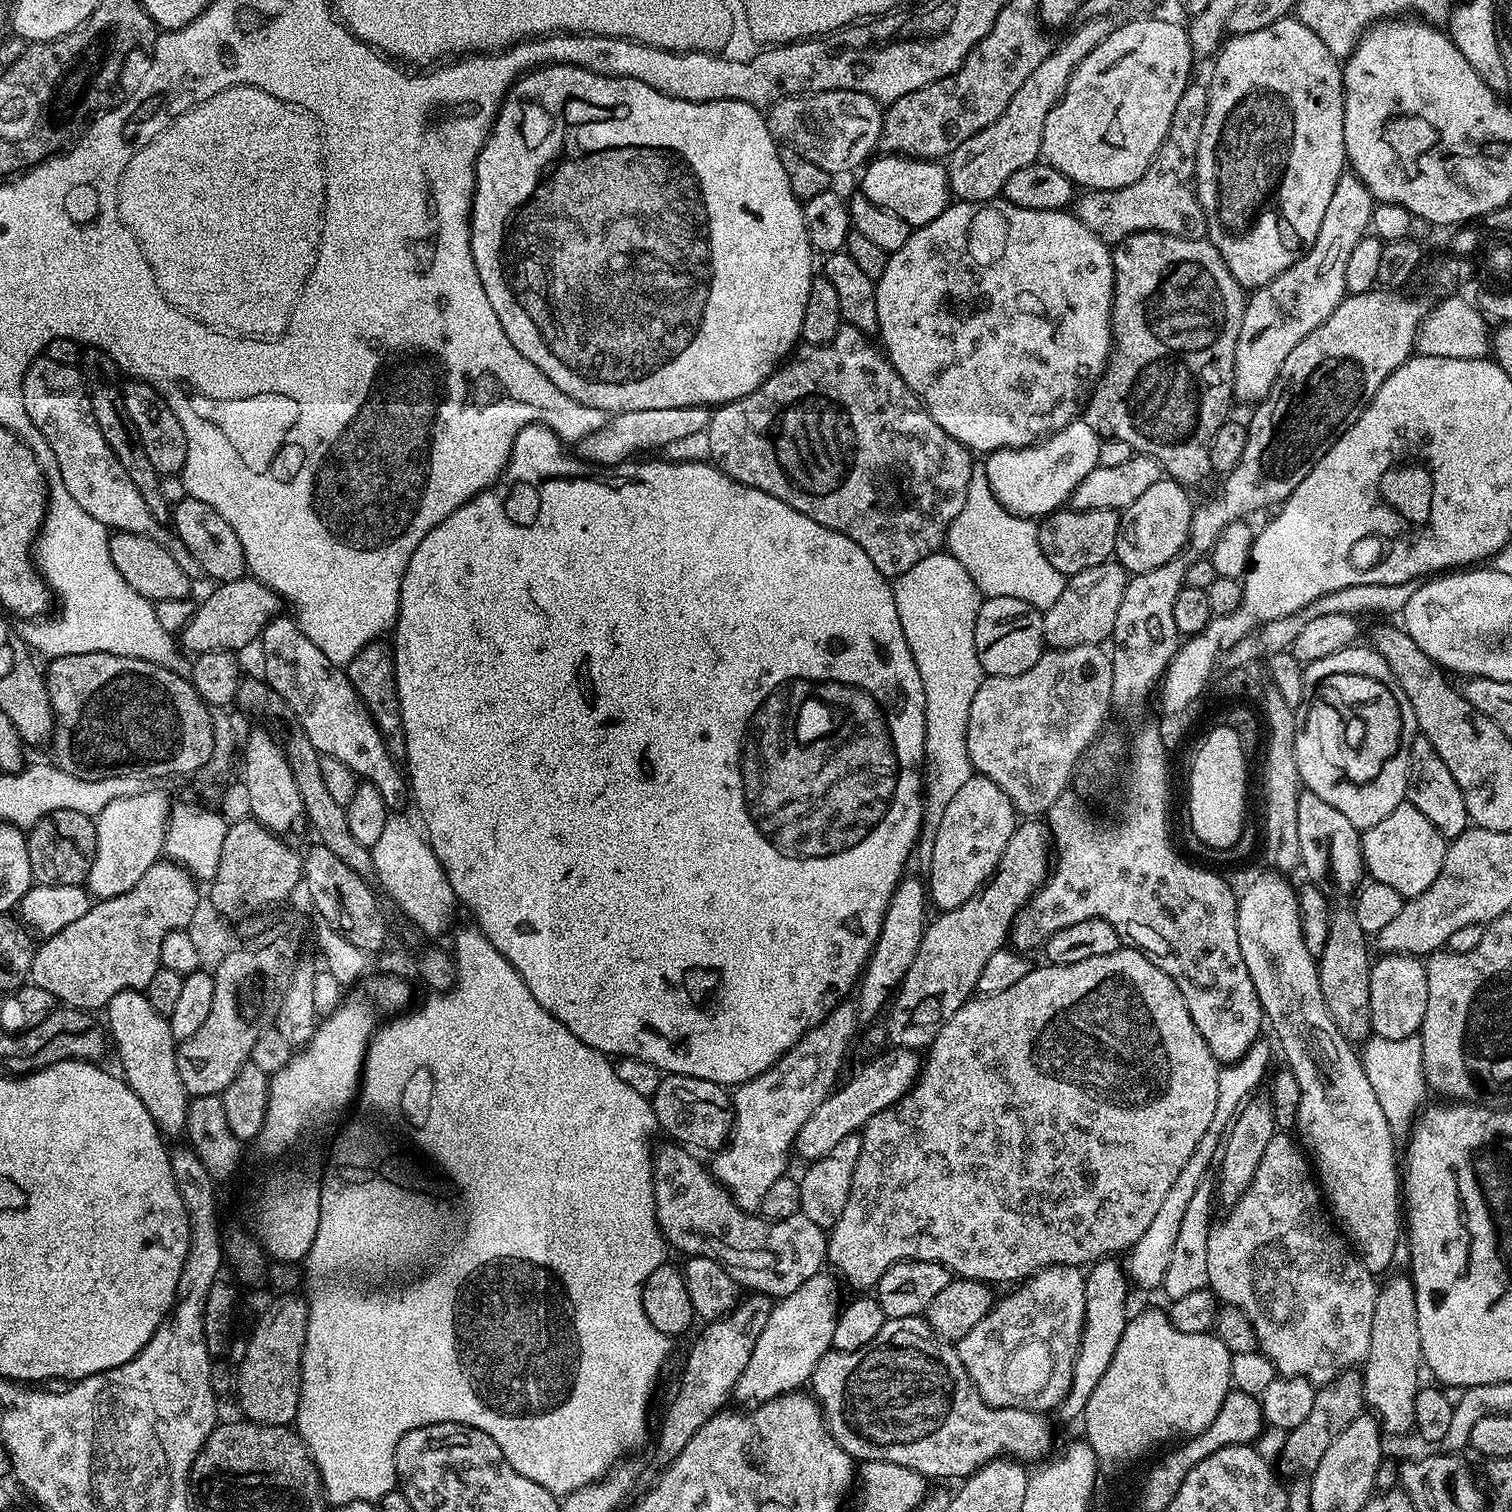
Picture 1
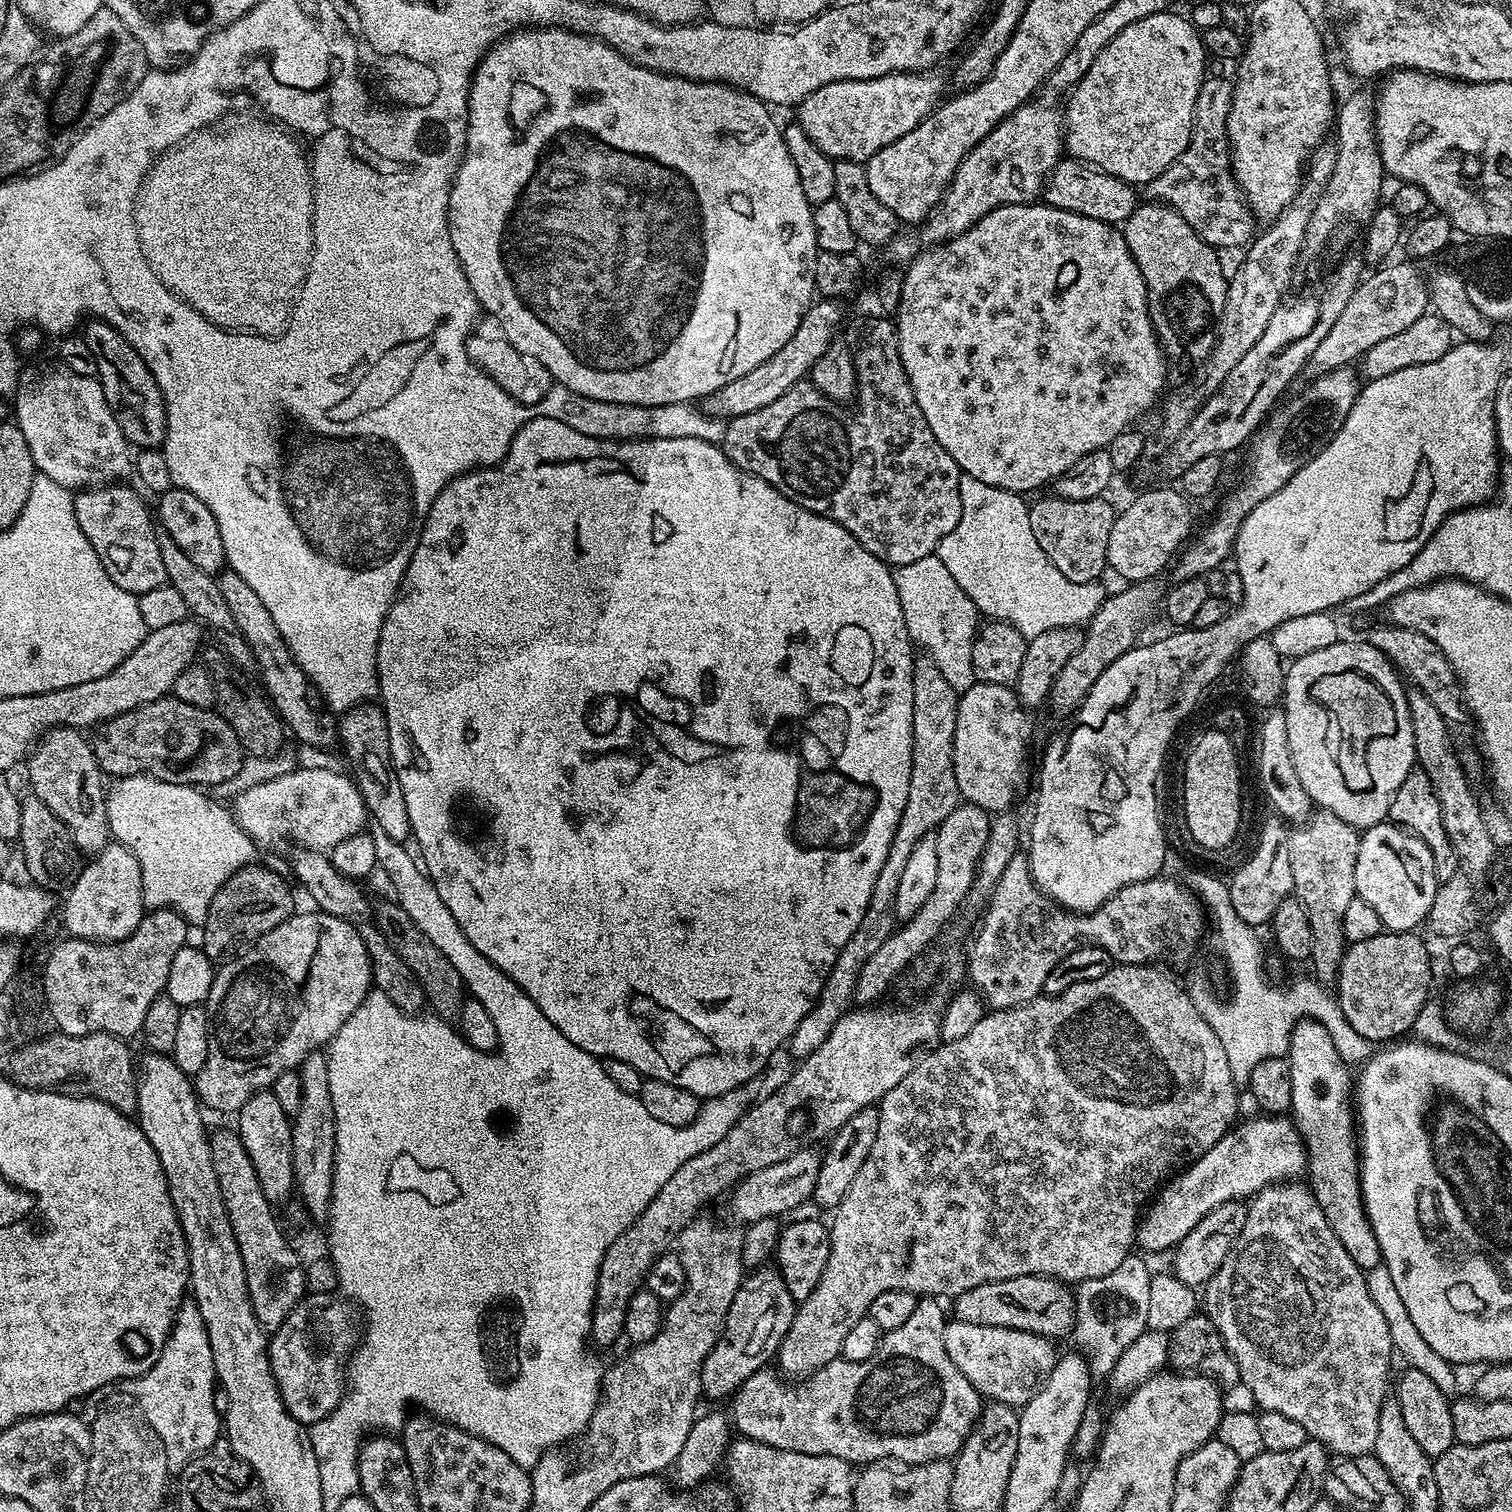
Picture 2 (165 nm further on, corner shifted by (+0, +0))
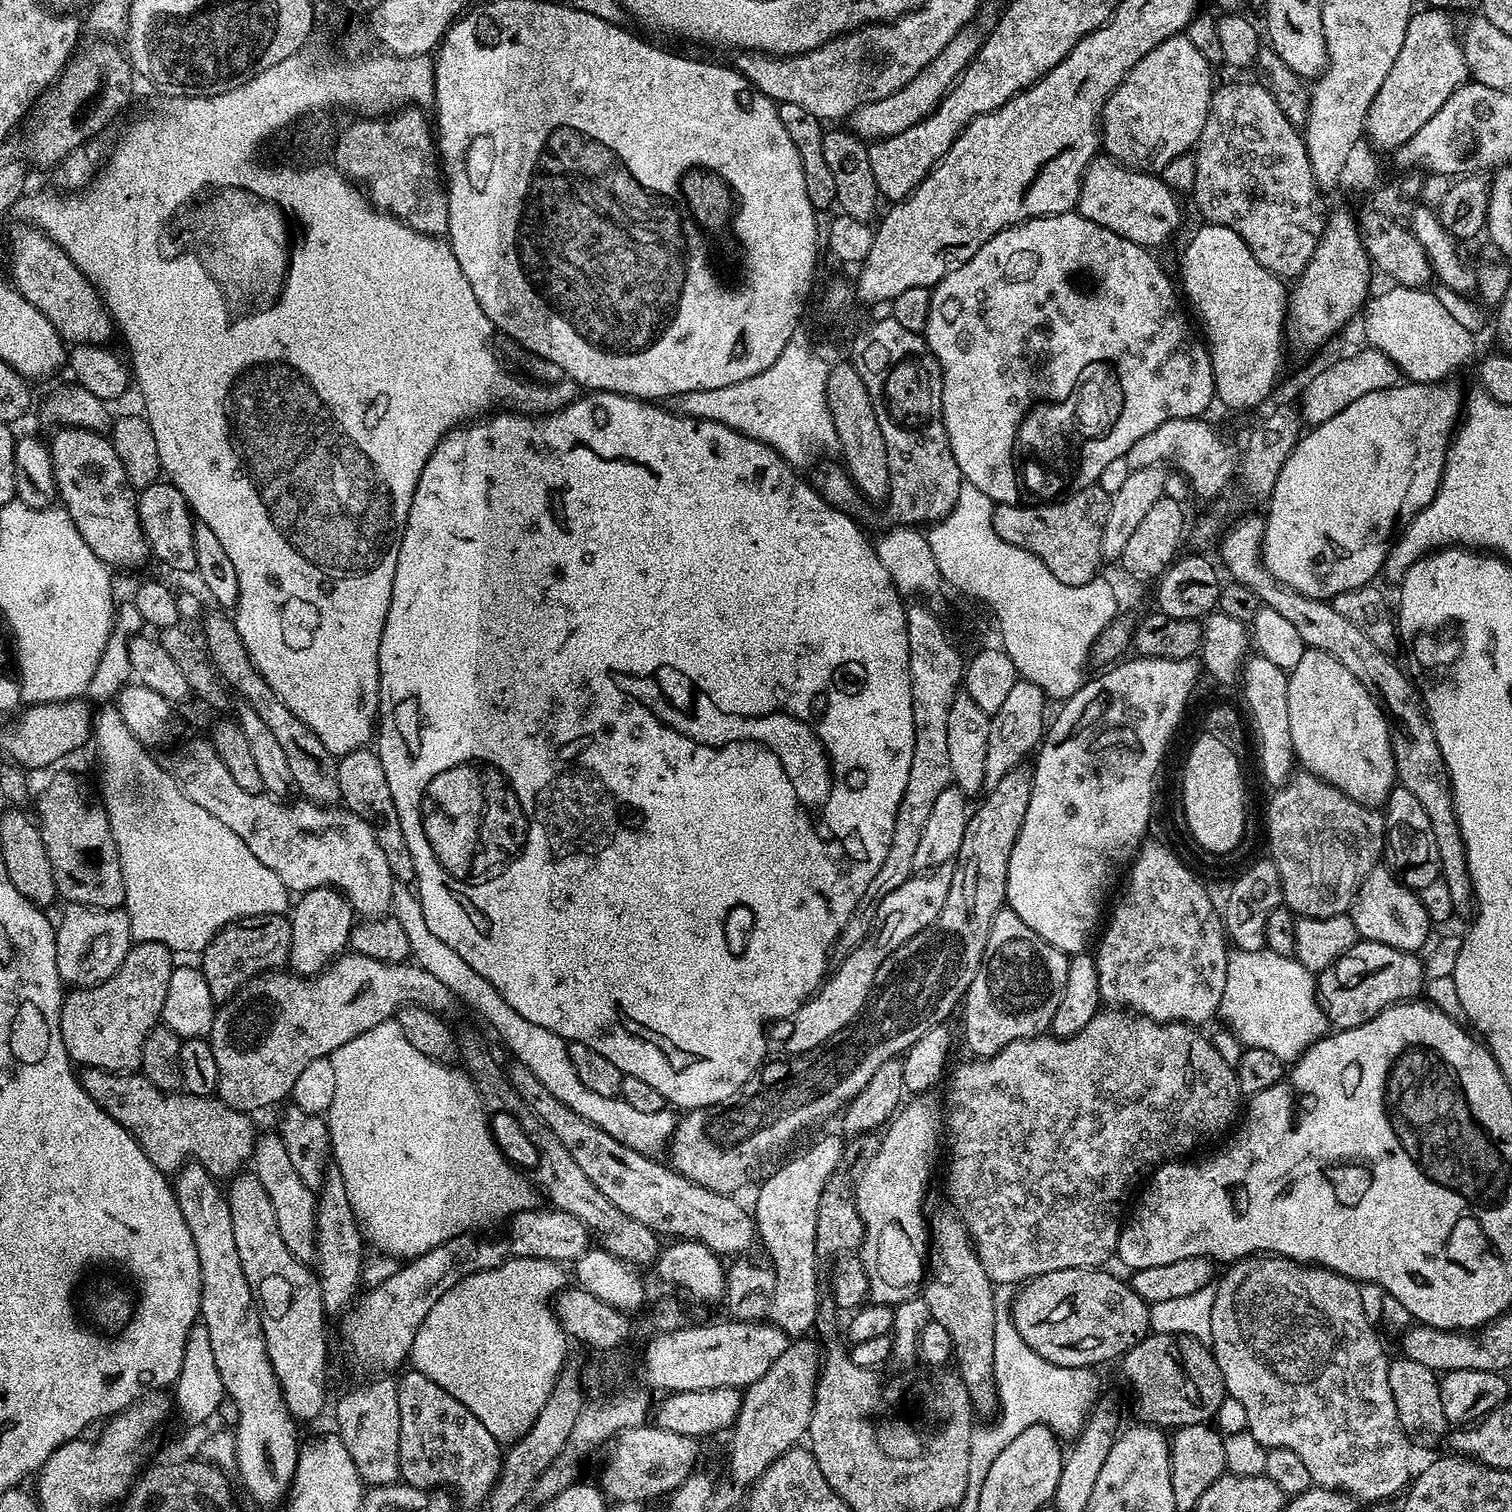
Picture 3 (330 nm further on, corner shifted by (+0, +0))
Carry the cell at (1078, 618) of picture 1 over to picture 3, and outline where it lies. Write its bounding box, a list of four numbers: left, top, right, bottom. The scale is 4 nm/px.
[985,679,1046,786]

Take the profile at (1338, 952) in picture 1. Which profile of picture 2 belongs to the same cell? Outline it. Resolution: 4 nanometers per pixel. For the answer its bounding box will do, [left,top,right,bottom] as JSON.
[1288,810,1361,986]

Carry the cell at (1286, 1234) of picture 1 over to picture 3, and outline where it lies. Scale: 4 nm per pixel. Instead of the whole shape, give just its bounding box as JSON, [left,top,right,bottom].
[1210,1254,1414,1502]

